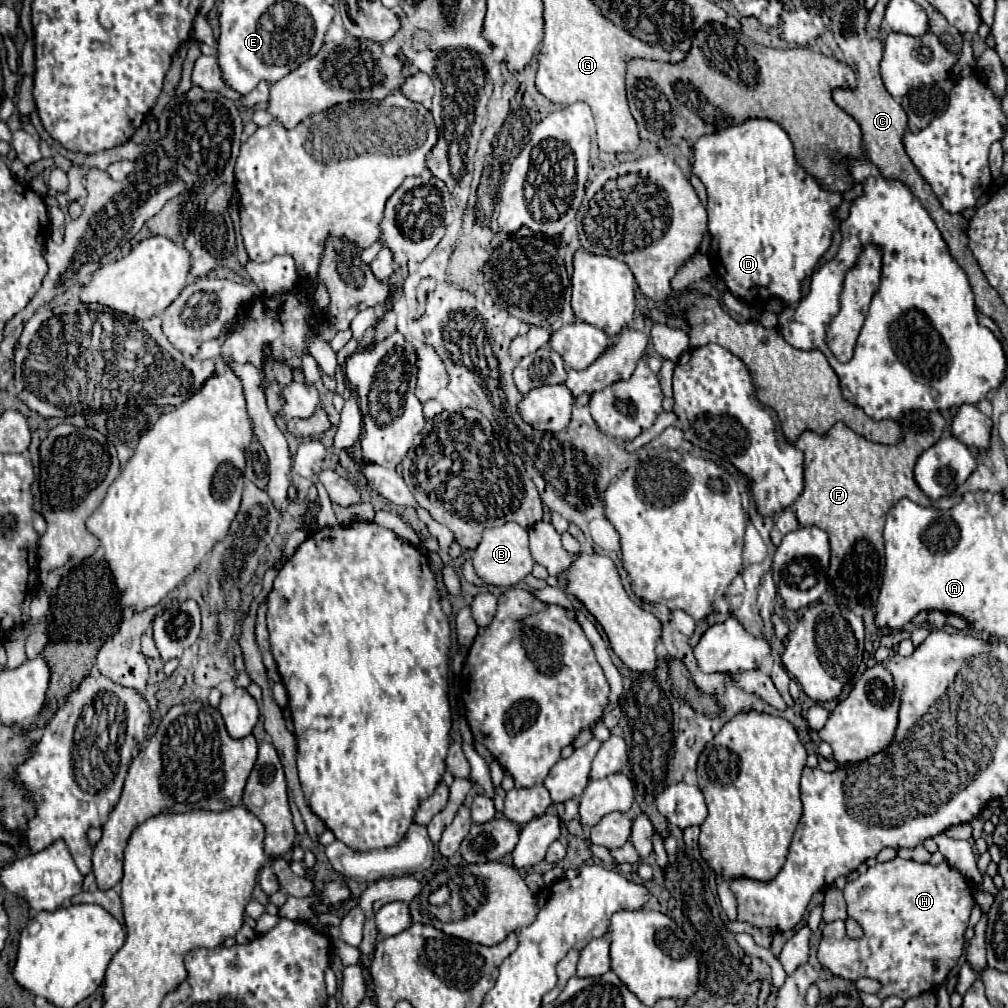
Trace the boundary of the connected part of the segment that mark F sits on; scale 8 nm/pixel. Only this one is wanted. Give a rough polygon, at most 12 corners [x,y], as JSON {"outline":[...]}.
{"outline":[[936,411],[902,417],[900,445],[844,423],[804,431],[802,527],[830,537],[828,595],[874,607],[886,513],[940,439]]}

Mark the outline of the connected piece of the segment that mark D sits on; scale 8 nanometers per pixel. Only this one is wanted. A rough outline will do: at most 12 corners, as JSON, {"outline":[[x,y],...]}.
{"outline":[[750,119],[698,139],[730,293],[798,307],[842,195]]}

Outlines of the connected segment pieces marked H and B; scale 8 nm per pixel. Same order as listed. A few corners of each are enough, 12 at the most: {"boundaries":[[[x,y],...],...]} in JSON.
{"boundaries":[[[896,857],[846,883],[818,961],[880,981],[880,999],[938,989],[976,907],[948,861]],[[484,531],[472,555],[488,585],[512,587],[532,573],[528,531]]]}

